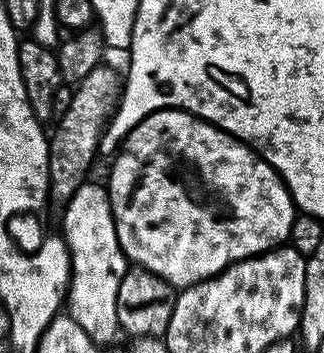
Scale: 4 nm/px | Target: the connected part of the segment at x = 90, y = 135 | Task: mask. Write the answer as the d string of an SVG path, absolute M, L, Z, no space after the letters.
M108 64L92 68L87 76L75 86L73 99L61 119L56 119L57 127L51 130L49 140L49 197L48 201L63 208L90 177L89 169L93 166L93 157L97 154L97 145L101 142L101 133L107 130L121 101L123 78L116 74Z

